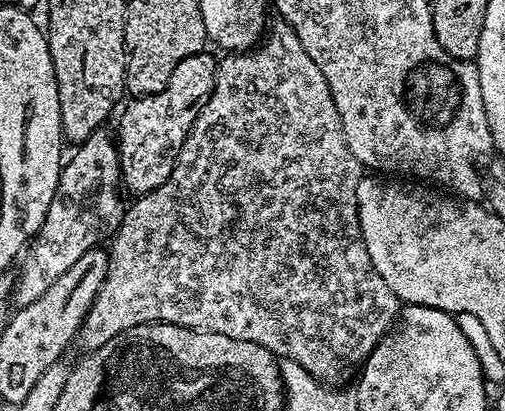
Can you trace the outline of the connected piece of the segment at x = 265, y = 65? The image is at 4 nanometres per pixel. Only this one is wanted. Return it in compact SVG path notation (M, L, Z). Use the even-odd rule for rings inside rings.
M283 20L275 21L276 22L271 21L269 23L268 33L253 49L230 52L218 58L216 84L212 88L212 96L208 96L204 108L200 108L200 116L196 116L196 120L192 124L192 128L188 132L184 144L178 150L178 157L174 159L174 167L168 176L168 180L164 180L164 184L156 186L152 192L135 197L133 199L134 203L132 203L131 206L129 203L129 205L125 207L124 213L116 229L113 231L113 234L115 233L115 242L114 247L109 247L108 250L110 264L108 266L108 272L106 273L106 279L100 288L100 292L96 296L96 300L92 304L92 308L88 312L88 316L82 321L82 326L78 329L76 342L77 345L80 344L83 346L83 351L89 352L100 348L104 344L108 344L108 340L112 340L112 336L120 336L120 332L128 332L128 328L136 328L137 326L152 324L153 322L167 322L168 324L176 324L177 326L187 326L193 330L207 330L208 332L216 332L224 336L232 336L232 340L248 340L252 344L260 344L264 348L271 350L279 359L300 364L300 366L318 382L338 388L346 384L346 381L348 381L350 377L350 381L355 377L356 371L361 367L362 363L365 362L368 355L374 351L379 340L381 340L385 334L389 334L394 323L397 322L400 313L400 303L396 292L392 292L392 288L388 288L388 284L384 284L384 276L380 276L380 272L376 272L376 268L368 256L368 248L362 239L362 229L360 228L360 220L358 219L356 188L360 184L360 180L364 177L364 167L360 162L357 162L357 164L324 164L324 154L330 158L330 152L324 152L324 150L330 146L330 136L332 136L332 130L334 130L334 124L336 124L336 120L332 122L332 118L326 114L326 112L332 112L332 106L336 106L336 104L330 104L332 100L328 100L328 98L332 98L332 92L328 86L324 86L324 72L320 72L320 68L316 68L316 63L313 62L312 56L308 56L308 52L304 52L304 44L300 44L300 36L296 36L296 32L287 22ZM268 104L270 104L270 106L280 106L280 104L282 104L288 112L298 112L296 108L320 108L320 116L324 118L324 126L322 126L324 130L322 130L322 134L314 134L316 138L314 138L312 144L300 142L300 146L298 146L298 142L294 142L294 140L280 142L280 144L278 144L278 142L272 142L272 140L264 140L264 136L260 136L260 130L258 130L258 114L260 114L260 110L264 110ZM280 213L284 213L284 226L275 226Z

